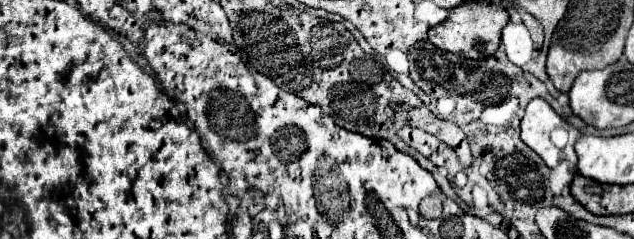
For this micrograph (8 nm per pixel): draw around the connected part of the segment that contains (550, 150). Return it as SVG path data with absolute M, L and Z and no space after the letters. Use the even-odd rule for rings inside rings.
M532 99L528 103L520 127L522 127L522 141L532 151L536 151L548 167L556 167L560 161L568 161L568 169L574 171L576 167L574 143L580 137L580 131L574 129L570 123L566 123L562 117L558 117L558 113L544 99ZM556 127L564 127L570 131L570 139L564 149L556 149L550 141L550 133Z

